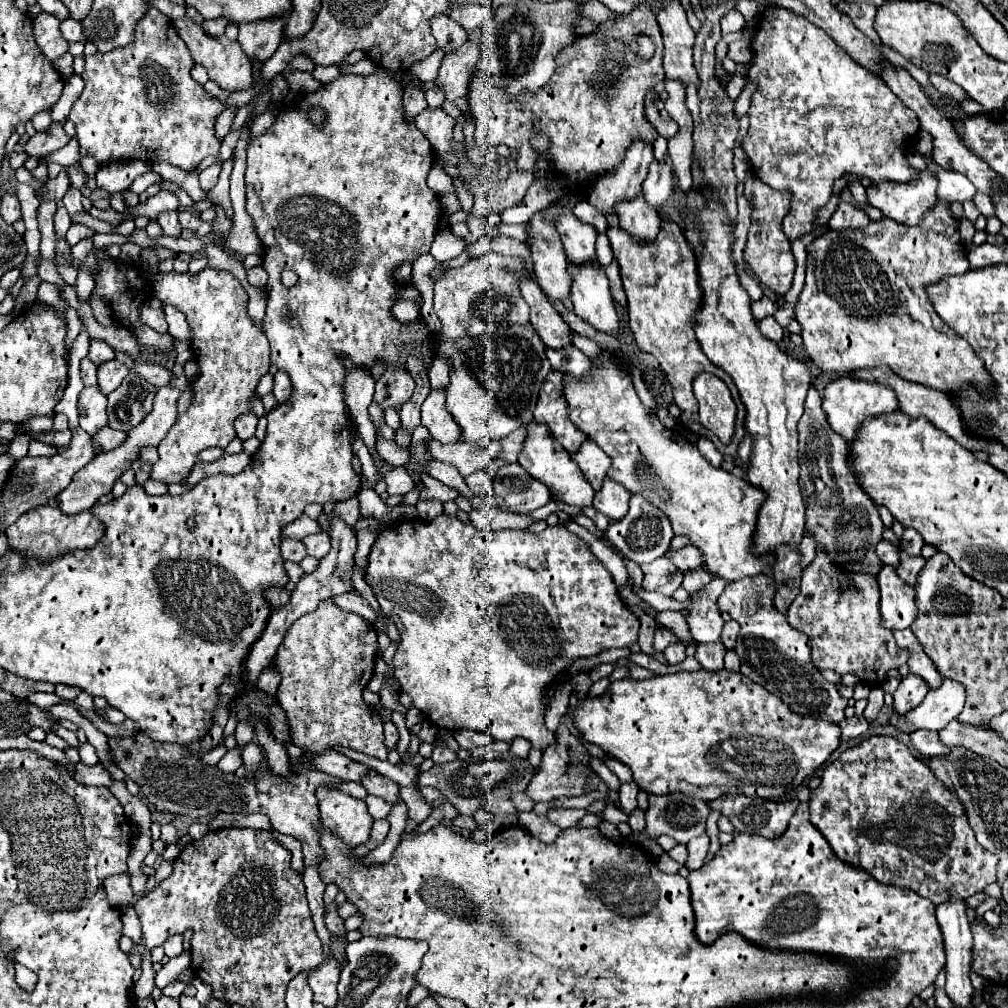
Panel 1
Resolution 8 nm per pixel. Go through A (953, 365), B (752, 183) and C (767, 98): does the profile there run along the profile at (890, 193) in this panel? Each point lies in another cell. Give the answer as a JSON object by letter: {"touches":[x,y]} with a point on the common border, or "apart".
{"A":{"touches":[910,225]},"B":"apart","C":{"touches":[897,181]}}

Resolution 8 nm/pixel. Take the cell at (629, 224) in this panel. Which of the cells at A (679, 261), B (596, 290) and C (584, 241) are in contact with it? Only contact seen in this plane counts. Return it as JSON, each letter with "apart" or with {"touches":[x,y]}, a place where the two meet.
{"A":{"touches":[637,238]},"B":"apart","C":"apart"}

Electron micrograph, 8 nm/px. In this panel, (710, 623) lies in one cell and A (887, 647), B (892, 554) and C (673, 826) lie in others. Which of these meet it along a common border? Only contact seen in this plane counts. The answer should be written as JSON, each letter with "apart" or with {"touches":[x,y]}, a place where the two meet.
{"A":"apart","B":"apart","C":"apart"}

